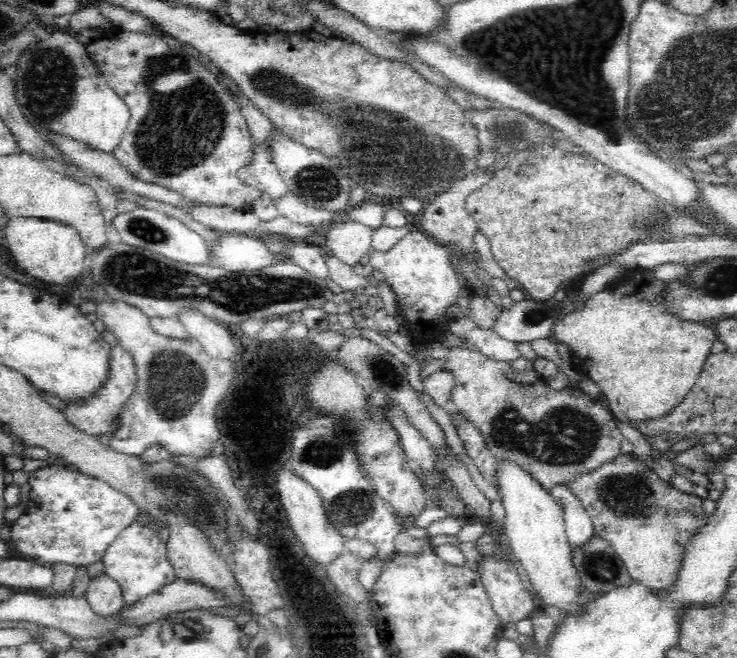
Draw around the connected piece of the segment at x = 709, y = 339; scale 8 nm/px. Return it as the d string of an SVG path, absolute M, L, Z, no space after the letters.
M634 267L615 280L603 292L586 301L578 312L560 316L553 323L551 335L575 352L573 362L583 375L590 375L606 394L608 404L618 419L646 420L662 416L682 400L702 375L707 356L712 352L718 333L706 322L682 316L671 300L671 288L660 279L655 268Z

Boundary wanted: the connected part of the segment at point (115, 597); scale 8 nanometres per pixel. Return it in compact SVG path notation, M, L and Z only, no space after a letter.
M106 571L89 579L86 596L94 612L102 616L115 613L124 602L120 583Z

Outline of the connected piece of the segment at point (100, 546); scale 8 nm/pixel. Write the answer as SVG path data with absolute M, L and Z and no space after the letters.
M47 467L29 474L29 500L24 514L12 522L9 540L18 552L36 558L39 565L73 564L88 566L103 559L116 535L138 517L125 496L101 480L70 471Z

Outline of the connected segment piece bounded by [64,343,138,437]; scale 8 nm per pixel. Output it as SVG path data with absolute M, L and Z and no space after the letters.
M118 343L112 348L112 358L110 358L110 364L112 366L112 381L106 390L102 392L100 398L94 398L92 402L86 404L86 406L71 406L68 404L68 408L65 409L64 415L68 417L68 420L72 421L74 425L78 425L82 430L89 432L90 435L102 436L110 430L116 430L114 427L114 416L120 412L120 406L122 402L126 402L129 396L134 392L137 387L137 367L136 359L134 359L134 353L130 349L126 349L124 345Z

